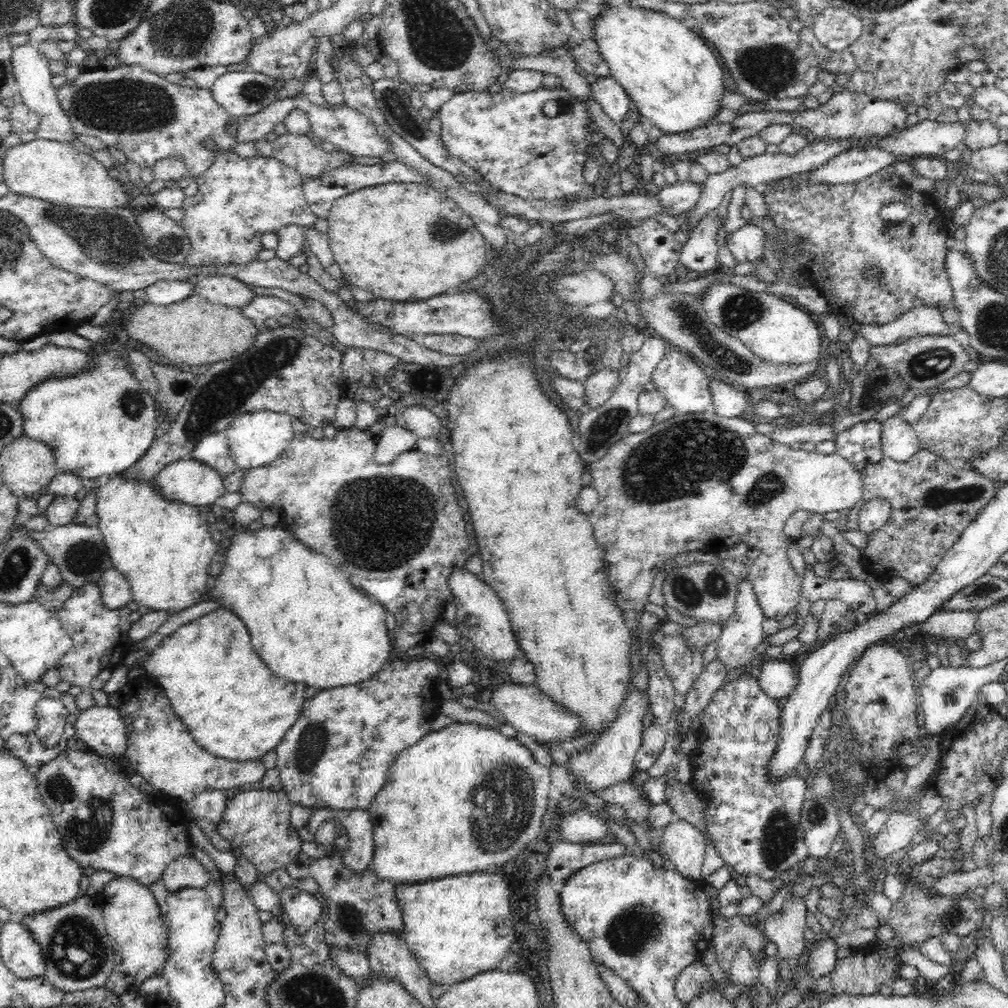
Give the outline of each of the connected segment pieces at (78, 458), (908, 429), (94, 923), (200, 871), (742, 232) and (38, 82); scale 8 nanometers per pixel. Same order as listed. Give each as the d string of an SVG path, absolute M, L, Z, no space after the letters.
M67 328L48 335L40 335L30 340L19 342L22 351L37 352L46 344L74 350L95 350L99 352L96 368L84 370L76 376L48 377L31 388L19 402L18 409L23 418L24 435L31 440L41 441L54 452L58 472L72 473L82 480L84 478L101 480L113 474L124 473L135 462L138 462L156 437L158 426L156 401L154 397L132 376L124 352L113 352L110 346L93 345Z
M899 413L885 419L881 430L884 457L904 463L921 450L912 425L899 418Z
M87 892L71 901L54 910L20 918L22 925L32 932L42 947L44 975L56 988L70 994L87 988L104 987L114 970L116 957L116 944L106 932L100 906L96 906Z
M182 855L167 865L161 879L168 892L176 893L184 888L203 889L212 881L212 875L192 855Z
M746 223L727 236L728 248L738 264L747 260L755 264L758 258L764 257L764 234L762 227Z
M30 42L10 49L11 65L17 82L17 91L23 98L23 104L26 104L31 112L39 116L39 127L36 130L37 138L62 143L72 142L77 132L74 131L72 121L61 108L57 97L57 89L52 86L53 75L48 69L49 58L41 53L37 44L32 45Z

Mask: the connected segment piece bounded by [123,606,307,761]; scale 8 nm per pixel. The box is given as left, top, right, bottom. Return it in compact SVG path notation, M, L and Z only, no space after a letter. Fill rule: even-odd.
M220 606L172 631L151 653L145 651L140 643L134 644L124 657L123 665L127 668L142 666L148 672L147 678L166 691L174 713L200 747L226 760L261 759L275 748L300 716L307 686L272 674L250 644L251 636L242 619L229 608Z

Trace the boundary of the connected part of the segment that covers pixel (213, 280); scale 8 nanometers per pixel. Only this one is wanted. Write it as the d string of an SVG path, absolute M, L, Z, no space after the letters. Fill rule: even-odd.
M230 275L200 276L193 281L193 295L229 308L242 309L257 296L244 282Z

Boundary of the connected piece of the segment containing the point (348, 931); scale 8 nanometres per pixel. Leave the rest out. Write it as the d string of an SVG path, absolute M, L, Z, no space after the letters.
M334 851L332 856L313 859L300 853L285 868L292 878L313 878L320 892L328 902L328 920L324 922L324 942L327 946L344 949L358 949L366 953L368 941L376 931L392 931L401 936L404 920L401 907L396 900L395 886L382 880L372 867L354 873L342 863L342 852Z

